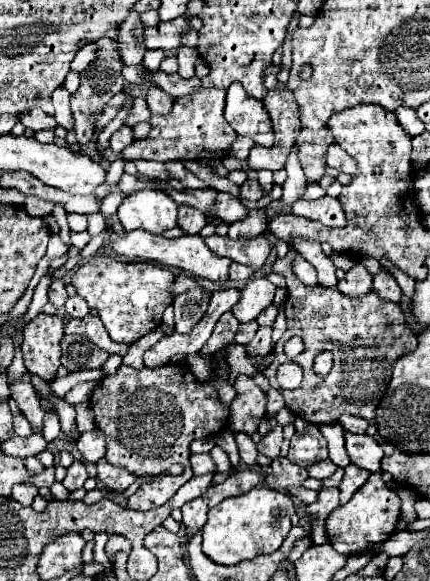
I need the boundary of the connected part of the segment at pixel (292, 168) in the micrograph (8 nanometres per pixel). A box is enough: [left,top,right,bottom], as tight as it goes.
[282,147,306,205]

